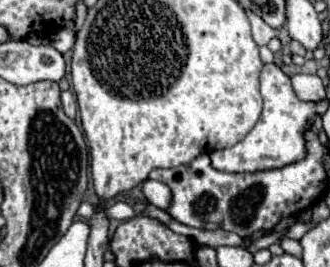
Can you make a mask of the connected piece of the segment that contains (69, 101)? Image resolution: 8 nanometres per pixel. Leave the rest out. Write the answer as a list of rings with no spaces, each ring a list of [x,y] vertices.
[[[63,91],[61,93],[61,103],[63,103],[63,109],[67,113],[67,117],[75,119],[75,113],[77,113],[77,99],[71,91]]]

